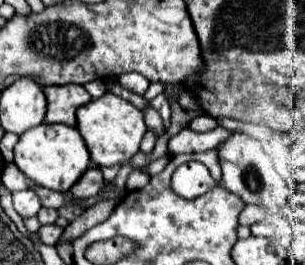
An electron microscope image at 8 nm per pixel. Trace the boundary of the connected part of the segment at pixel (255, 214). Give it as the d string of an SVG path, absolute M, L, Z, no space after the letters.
M246 206L242 212L240 212L240 224L244 224L244 226L252 226L252 224L256 224L256 222L260 222L260 220L264 220L264 210L262 210L262 206Z

